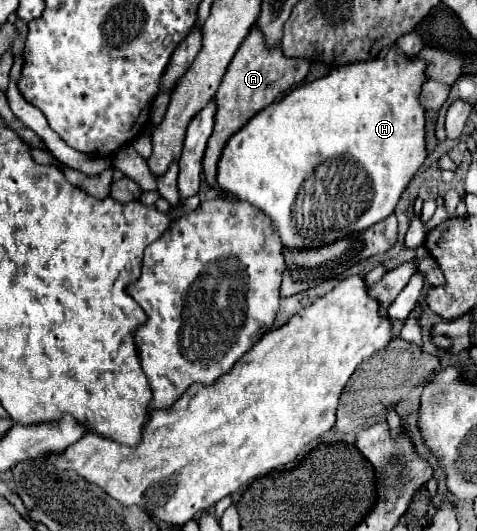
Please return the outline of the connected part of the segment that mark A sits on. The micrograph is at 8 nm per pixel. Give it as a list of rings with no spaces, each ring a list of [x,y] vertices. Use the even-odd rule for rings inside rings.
[[[254,25],[246,39],[242,41],[240,49],[232,57],[228,71],[220,83],[220,89],[216,93],[216,117],[214,117],[214,131],[208,141],[206,153],[204,153],[204,175],[206,181],[212,185],[212,177],[216,177],[216,161],[220,157],[220,149],[224,149],[224,141],[236,133],[236,129],[242,129],[260,109],[268,107],[288,91],[292,91],[292,85],[298,85],[304,81],[304,77],[310,71],[308,59],[294,59],[284,57],[280,45],[270,47],[264,39],[264,33]]]

